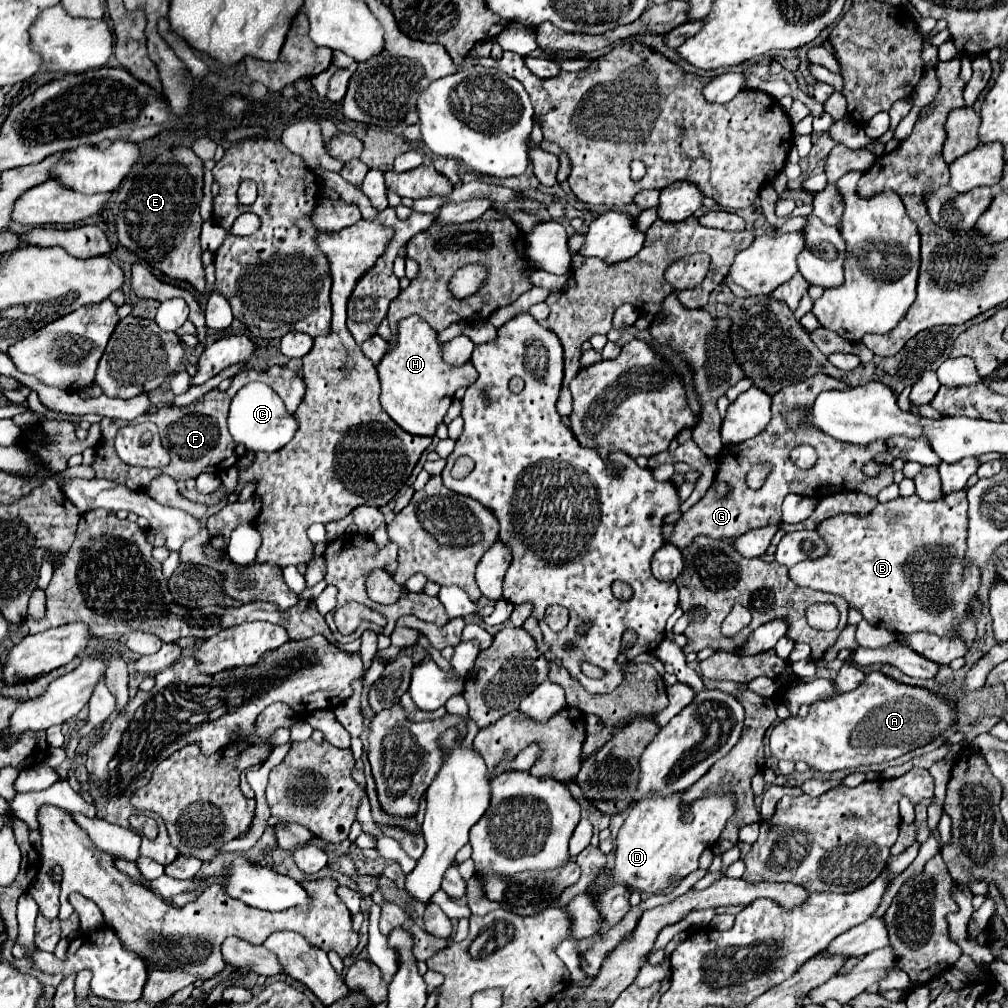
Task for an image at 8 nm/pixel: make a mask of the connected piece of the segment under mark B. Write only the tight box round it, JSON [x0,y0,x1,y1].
[789,490,981,646]

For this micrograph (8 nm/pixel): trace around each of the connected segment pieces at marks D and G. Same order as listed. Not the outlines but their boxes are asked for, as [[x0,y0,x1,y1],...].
[[611,794,735,894],[669,372,895,548]]

